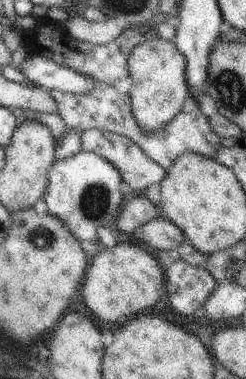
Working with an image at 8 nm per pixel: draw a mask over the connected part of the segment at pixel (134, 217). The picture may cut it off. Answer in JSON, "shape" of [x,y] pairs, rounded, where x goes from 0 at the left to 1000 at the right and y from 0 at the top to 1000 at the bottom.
{"shape":[[[589,512],[504,533],[467,580],[476,602],[492,612],[545,615],[610,580],[650,570],[638,546],[626,544]]]}

